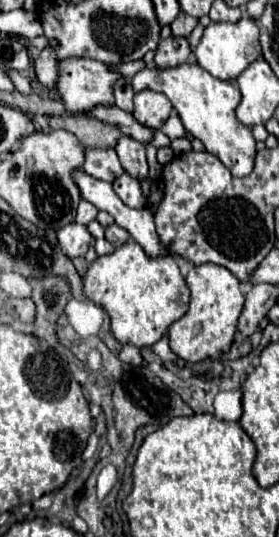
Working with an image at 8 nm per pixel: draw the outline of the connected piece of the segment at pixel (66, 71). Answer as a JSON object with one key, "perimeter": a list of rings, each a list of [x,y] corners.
{"perimeter":[[[64,58],[64,60],[58,60],[56,66],[58,66],[58,78],[54,86],[60,92],[68,112],[92,110],[94,106],[108,106],[114,102],[112,88],[114,88],[114,82],[120,78],[120,74],[110,72],[106,64],[90,58]]]}

